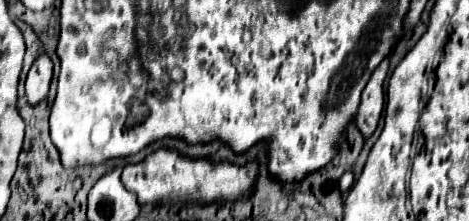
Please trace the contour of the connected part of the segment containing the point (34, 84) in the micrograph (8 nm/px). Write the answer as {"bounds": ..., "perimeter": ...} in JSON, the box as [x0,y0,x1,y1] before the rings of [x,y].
{"bounds":[25,54,53,104],"perimeter":[[[41,54],[37,58],[37,62],[33,62],[33,66],[31,66],[29,74],[27,74],[25,90],[27,90],[29,104],[37,104],[47,96],[51,76],[53,76],[53,62],[49,60],[47,54]]]}

